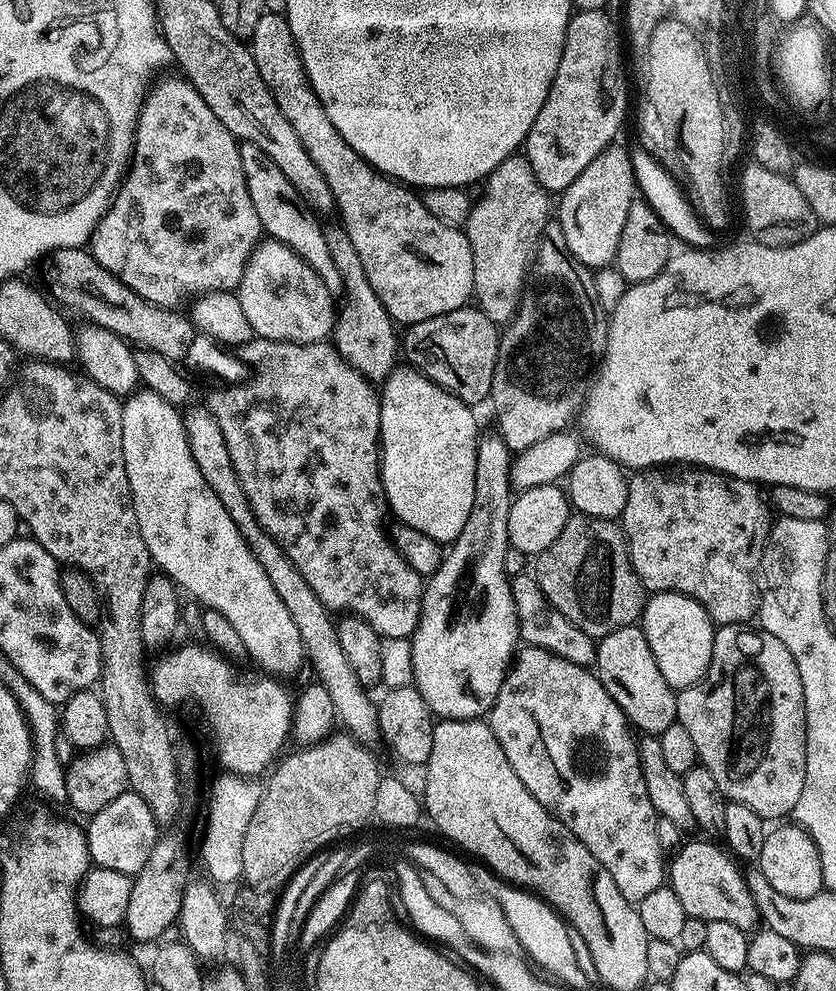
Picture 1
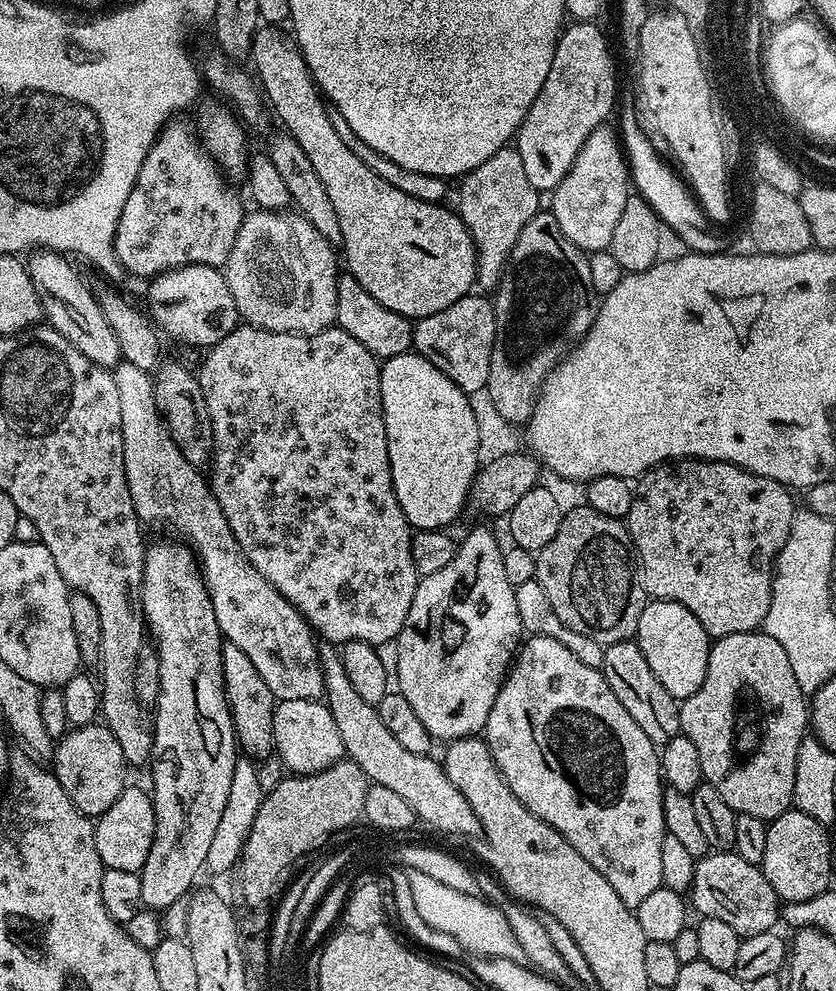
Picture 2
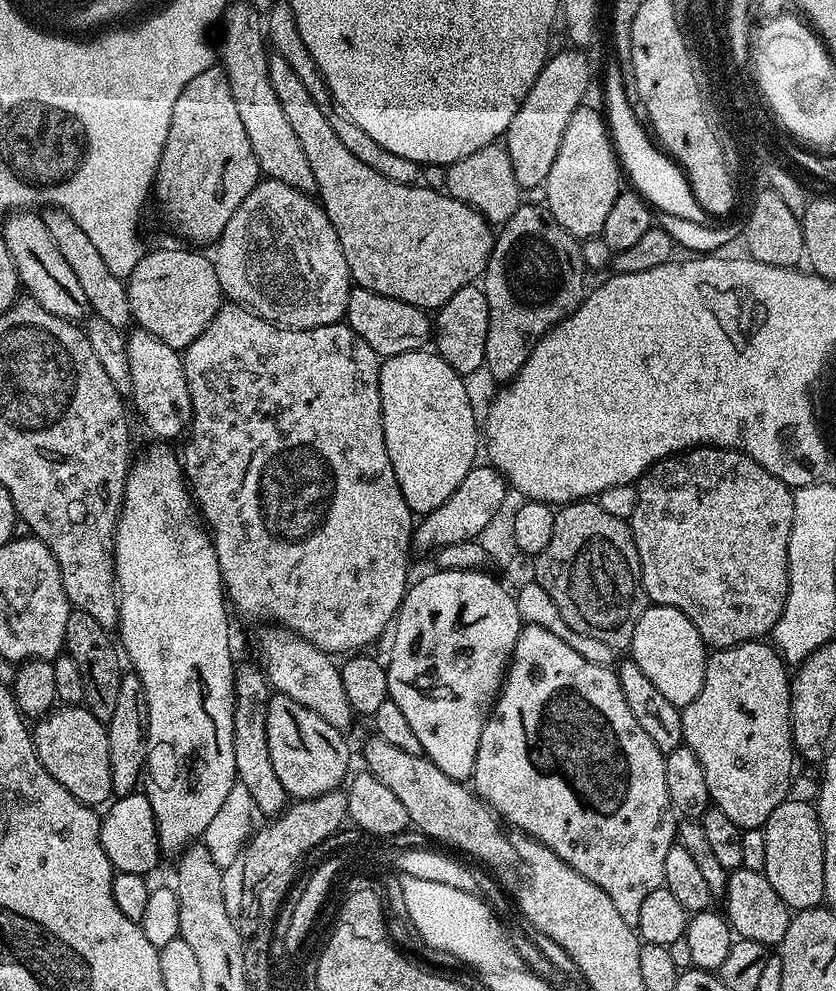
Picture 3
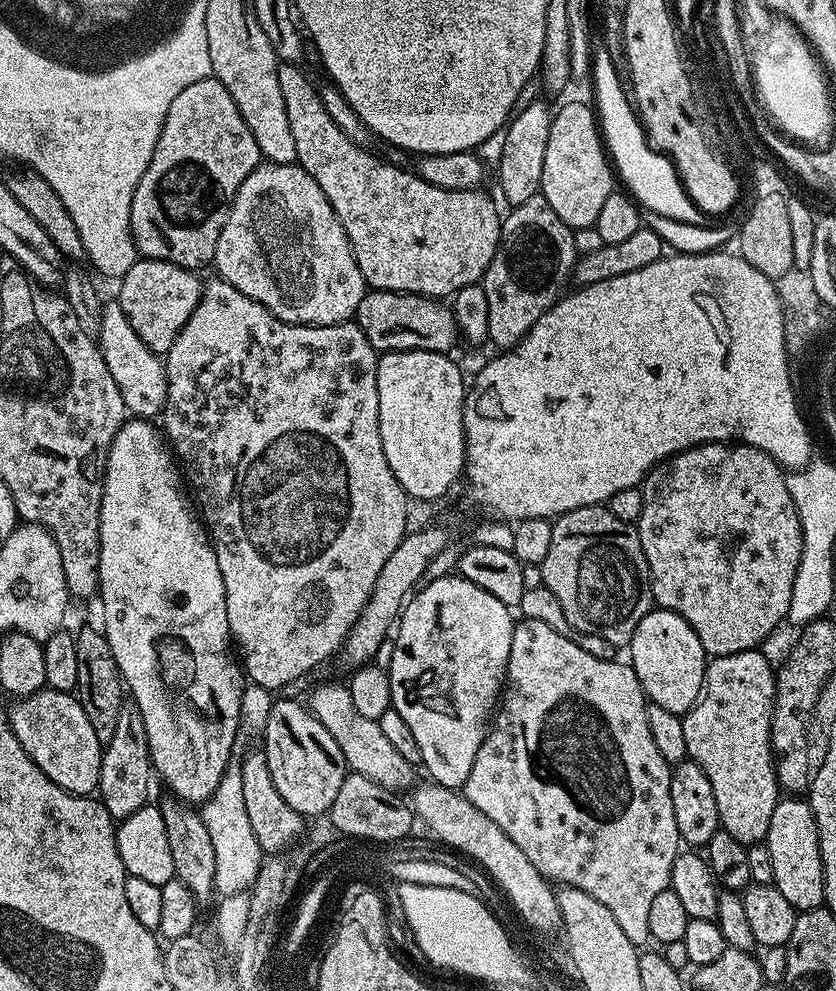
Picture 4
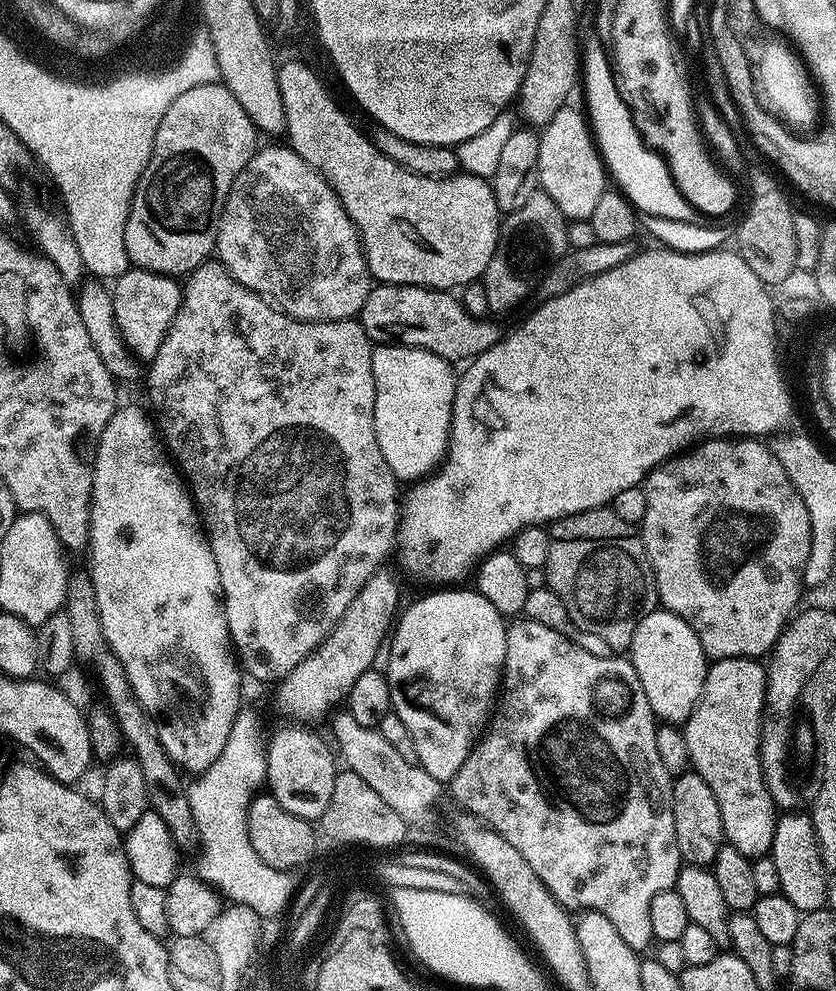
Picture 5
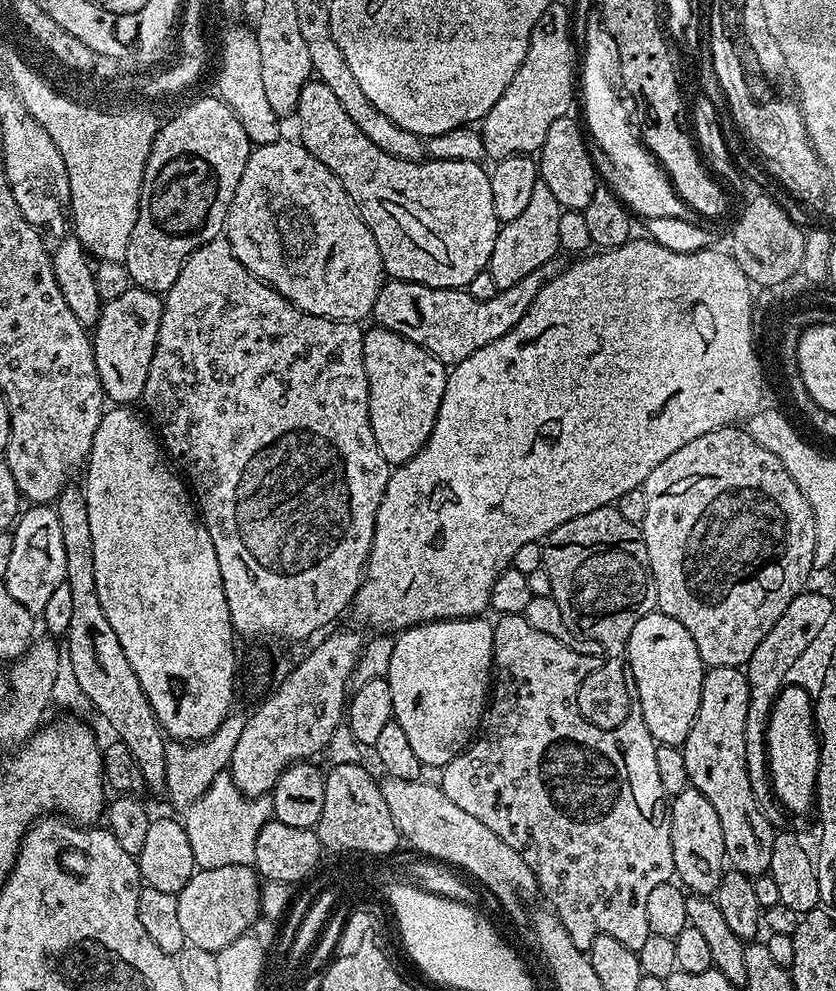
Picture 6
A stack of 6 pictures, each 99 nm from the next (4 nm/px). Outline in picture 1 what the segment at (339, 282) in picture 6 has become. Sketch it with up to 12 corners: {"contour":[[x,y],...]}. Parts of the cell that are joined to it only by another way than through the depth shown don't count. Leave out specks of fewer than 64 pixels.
{"contour":[[264,238],[240,286],[261,340],[319,344],[338,308],[308,261]]}

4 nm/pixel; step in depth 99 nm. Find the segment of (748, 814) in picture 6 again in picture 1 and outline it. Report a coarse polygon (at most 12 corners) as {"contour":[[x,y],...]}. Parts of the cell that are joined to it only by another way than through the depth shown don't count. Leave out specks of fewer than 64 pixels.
{"contour":[[719,625],[676,723],[725,801],[791,817],[806,710],[790,650]]}

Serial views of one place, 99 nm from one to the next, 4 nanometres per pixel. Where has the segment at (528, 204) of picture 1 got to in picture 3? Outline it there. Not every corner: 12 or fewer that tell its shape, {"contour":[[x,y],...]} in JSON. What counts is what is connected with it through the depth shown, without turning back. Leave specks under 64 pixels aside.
{"contour":[[503,143],[447,165],[447,195],[503,226],[522,189]]}

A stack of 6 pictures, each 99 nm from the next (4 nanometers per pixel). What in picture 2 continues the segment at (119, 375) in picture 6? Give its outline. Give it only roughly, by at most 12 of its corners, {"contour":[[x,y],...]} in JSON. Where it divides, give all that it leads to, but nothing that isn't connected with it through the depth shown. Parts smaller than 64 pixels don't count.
{"contour":[[220,268],[151,277],[161,333],[204,350],[241,323]]}

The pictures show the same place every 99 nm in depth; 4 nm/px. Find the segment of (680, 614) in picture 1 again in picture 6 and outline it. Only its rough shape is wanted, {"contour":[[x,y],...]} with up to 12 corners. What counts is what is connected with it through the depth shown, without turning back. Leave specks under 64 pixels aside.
{"contour":[[659,610],[630,630],[626,668],[657,744],[683,745],[706,671]]}

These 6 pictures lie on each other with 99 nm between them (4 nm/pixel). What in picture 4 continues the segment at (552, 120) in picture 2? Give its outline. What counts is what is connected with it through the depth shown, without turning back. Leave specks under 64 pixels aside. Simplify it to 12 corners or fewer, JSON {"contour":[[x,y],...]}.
{"contour":[[528,104],[503,129],[494,168],[508,206],[540,192],[553,109]]}

